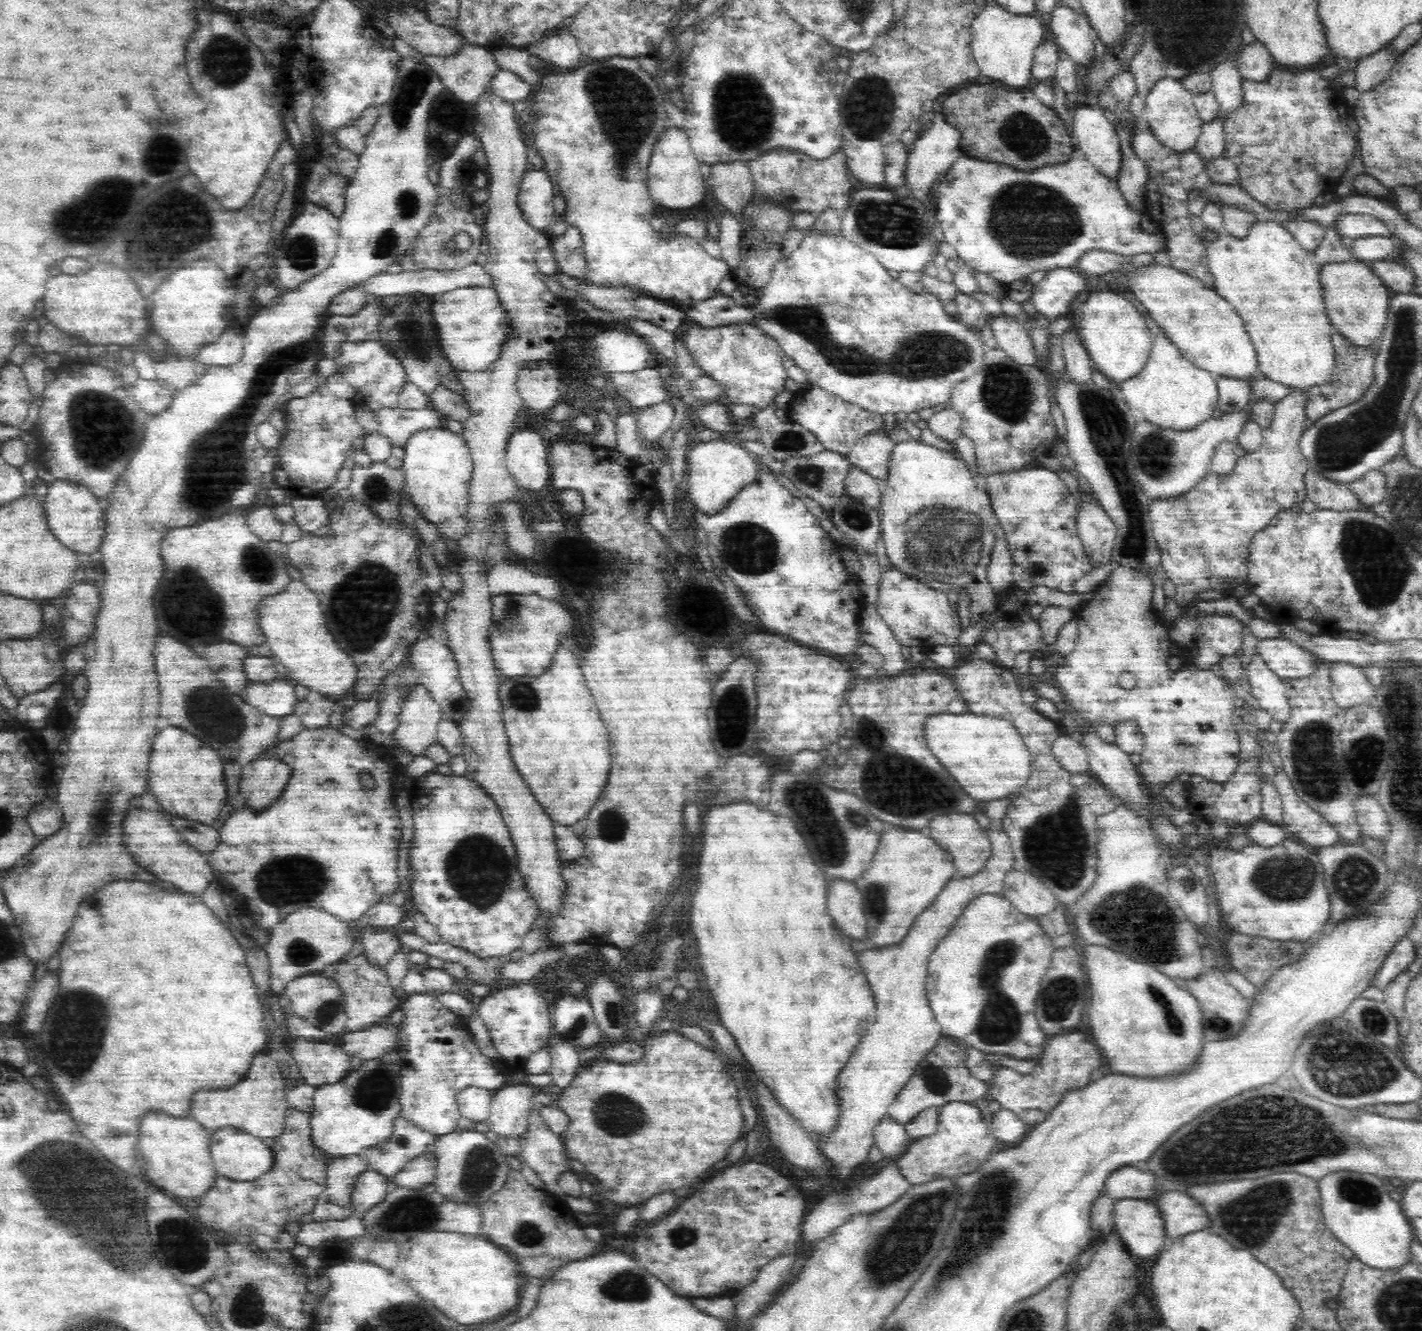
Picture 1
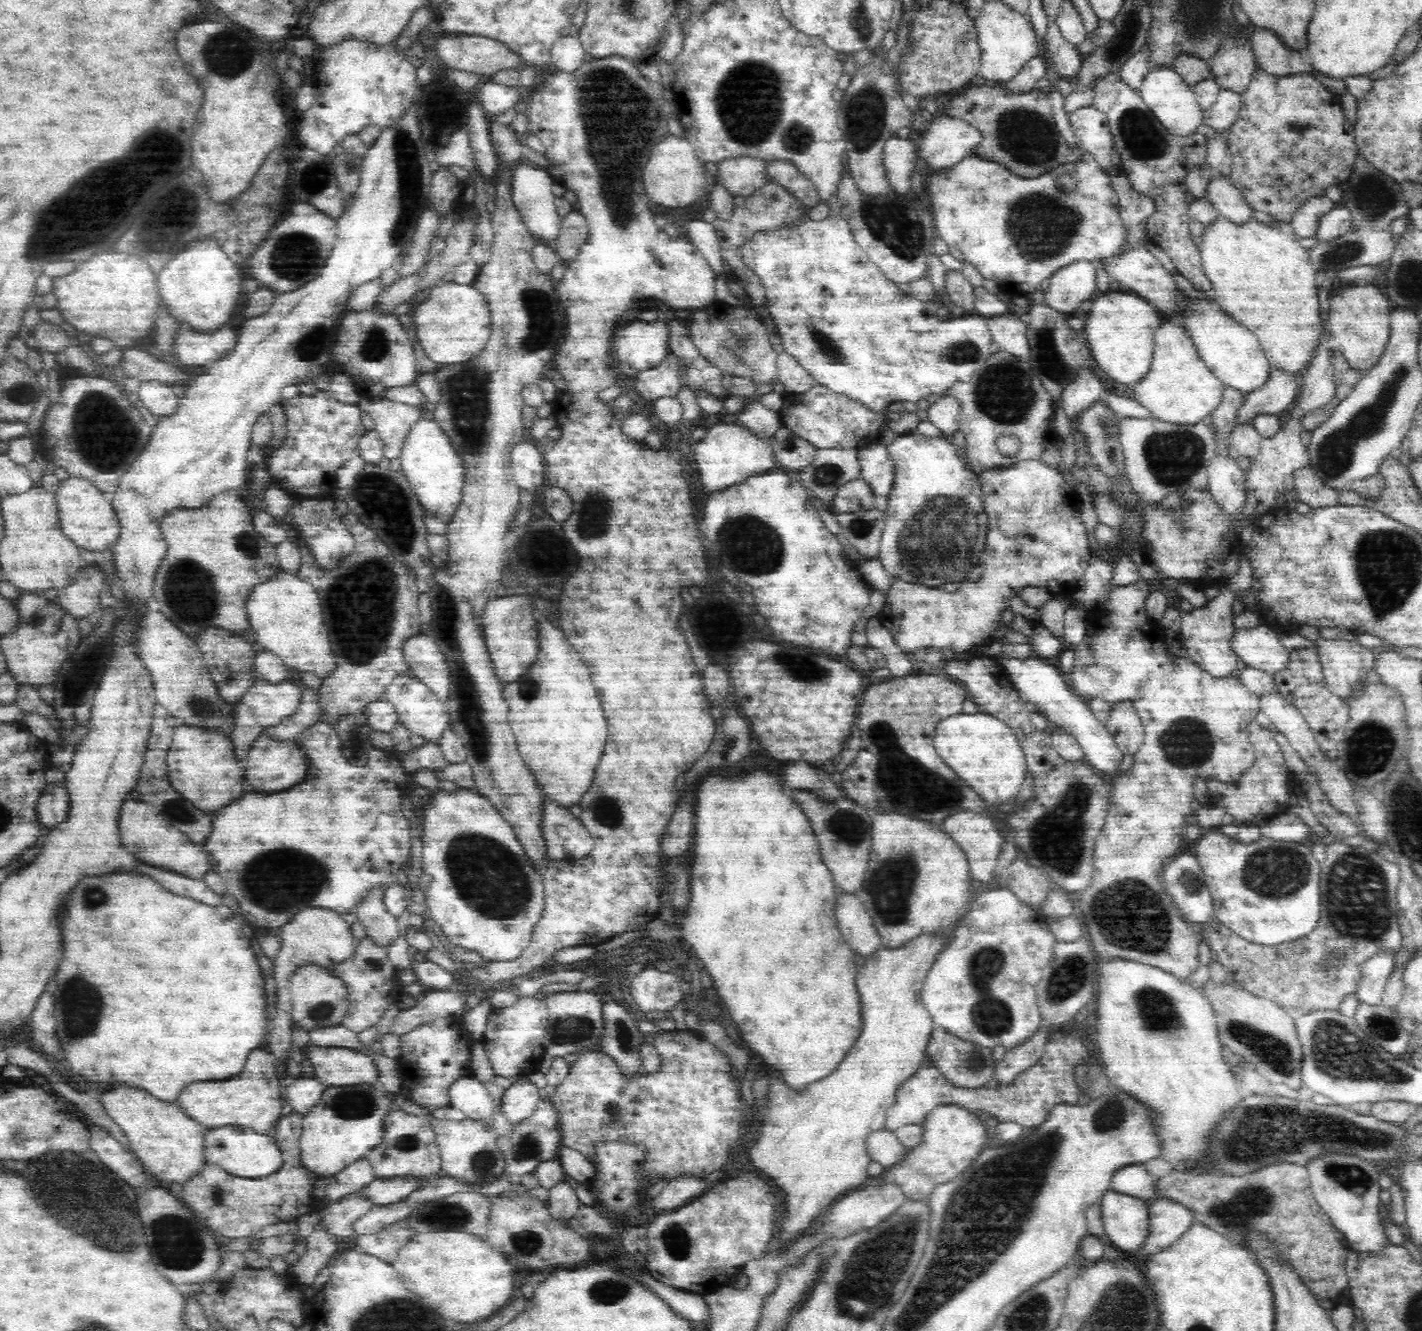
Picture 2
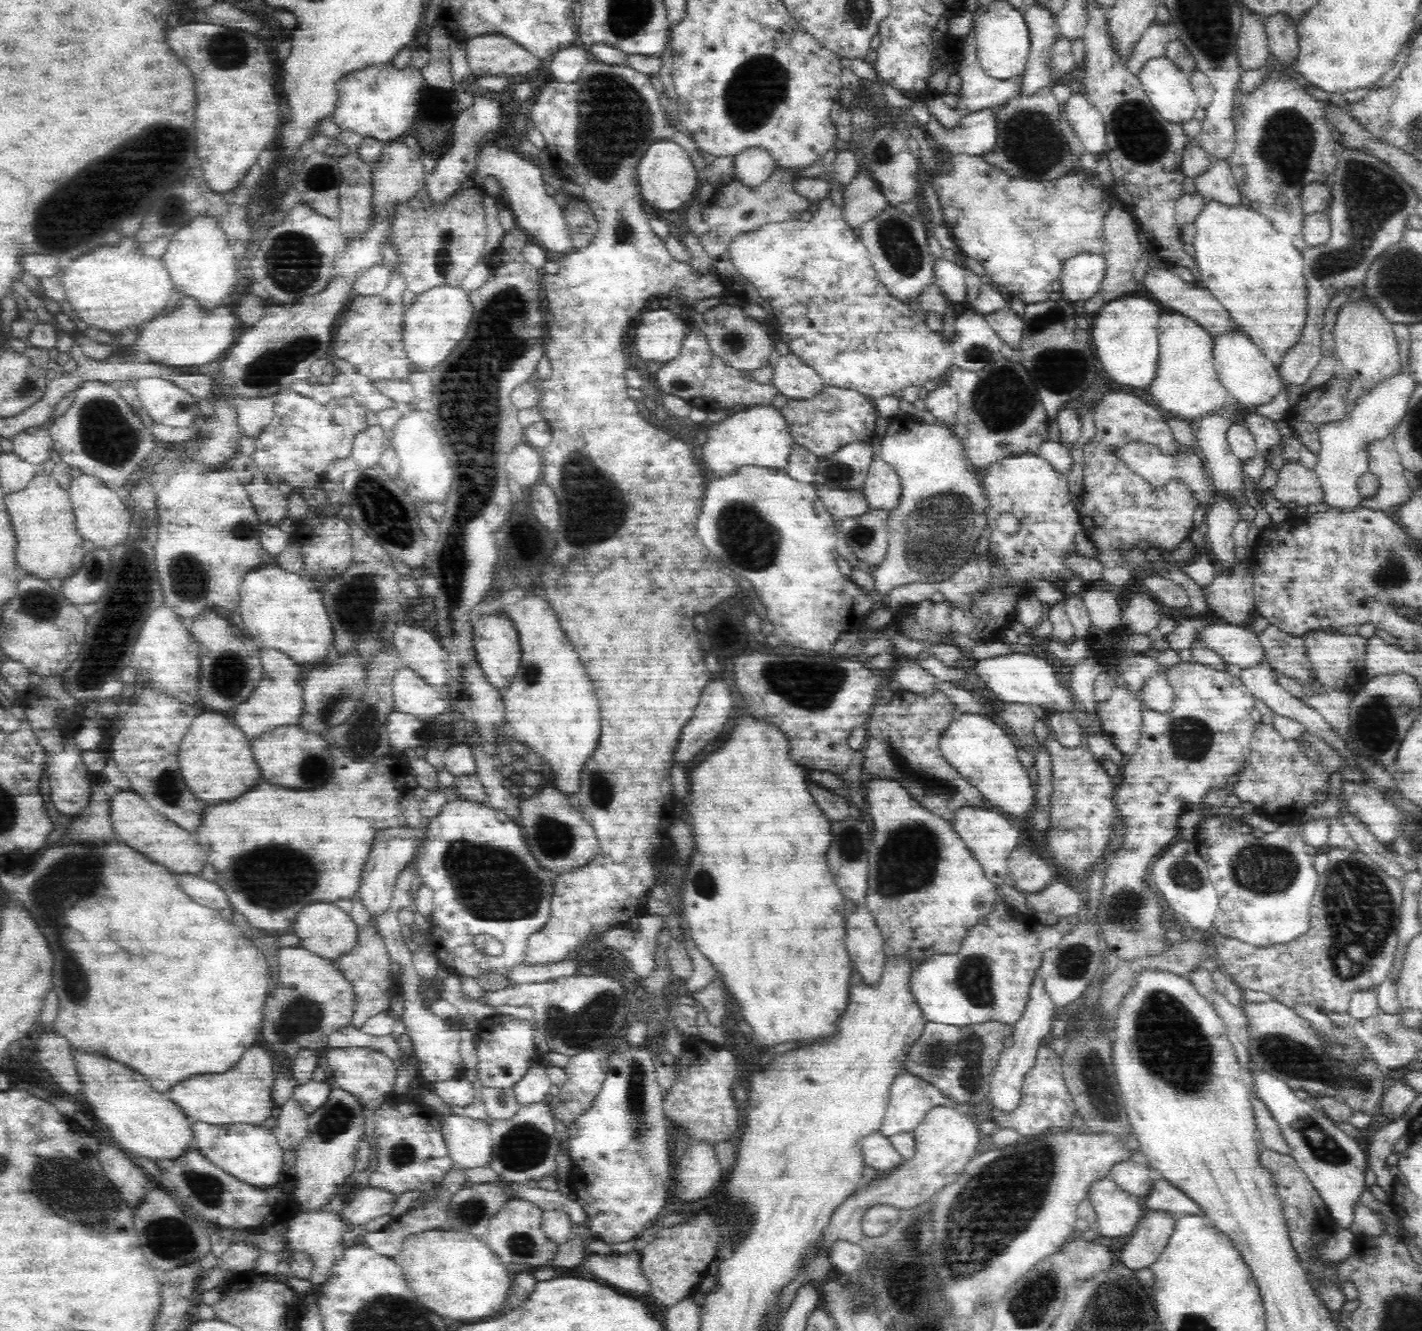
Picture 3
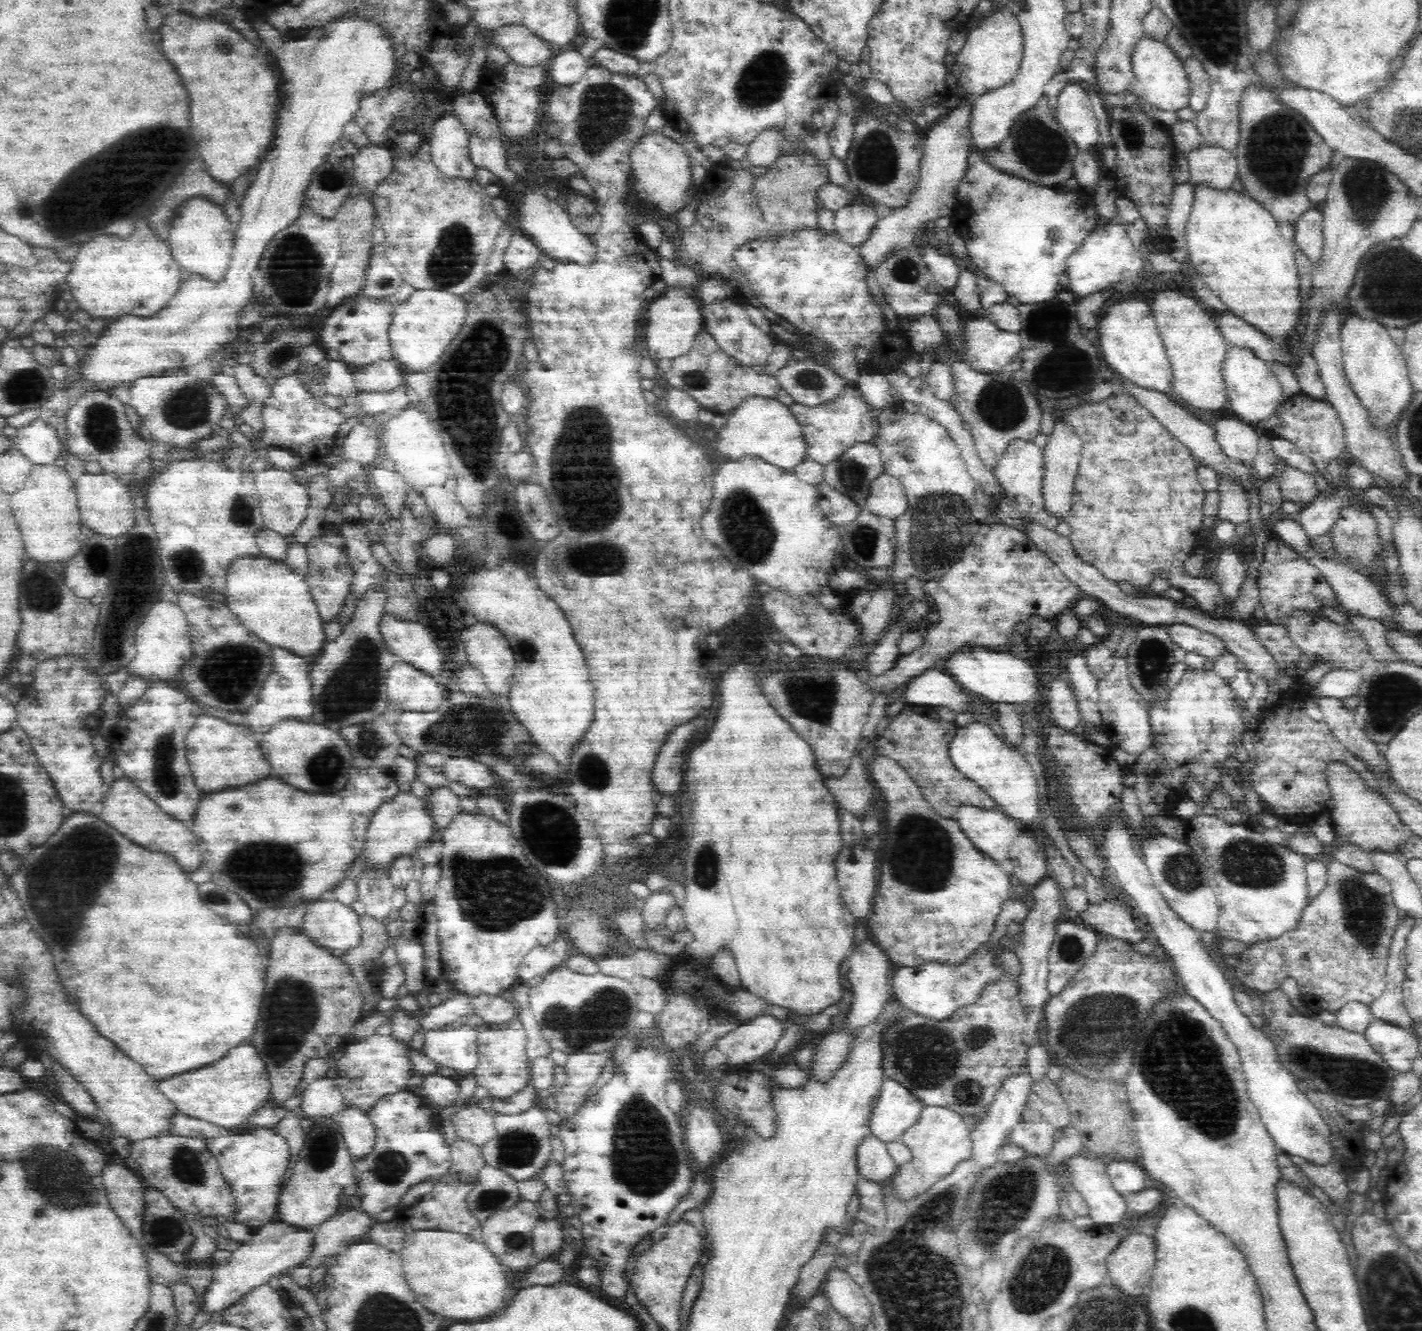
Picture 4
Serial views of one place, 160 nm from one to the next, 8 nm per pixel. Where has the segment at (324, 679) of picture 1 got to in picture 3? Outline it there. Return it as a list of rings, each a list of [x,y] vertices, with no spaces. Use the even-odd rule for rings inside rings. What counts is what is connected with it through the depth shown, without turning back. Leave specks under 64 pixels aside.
[[[271,560],[246,570],[238,582],[237,592],[235,609],[258,646],[283,650],[300,663],[318,662],[326,657],[328,645],[334,640],[333,628],[323,594],[305,575],[290,572]]]

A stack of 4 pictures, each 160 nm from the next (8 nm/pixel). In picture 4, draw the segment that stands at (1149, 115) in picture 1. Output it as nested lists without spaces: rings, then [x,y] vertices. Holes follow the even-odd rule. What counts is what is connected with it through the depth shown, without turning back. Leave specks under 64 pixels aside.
[[[1142,30],[1130,50],[1130,70],[1135,76],[1132,91],[1143,94],[1152,104],[1173,111],[1188,104],[1189,78],[1182,65],[1182,57],[1165,39],[1150,34],[1148,30]]]

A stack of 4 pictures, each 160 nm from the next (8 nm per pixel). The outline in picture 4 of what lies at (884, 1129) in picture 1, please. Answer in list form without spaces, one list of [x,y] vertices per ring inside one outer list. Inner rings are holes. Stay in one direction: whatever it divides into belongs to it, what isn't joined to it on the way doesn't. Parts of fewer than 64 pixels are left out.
[[[870,1134],[862,1138],[855,1152],[858,1175],[865,1180],[883,1183],[897,1172],[898,1167],[894,1165],[885,1144]]]

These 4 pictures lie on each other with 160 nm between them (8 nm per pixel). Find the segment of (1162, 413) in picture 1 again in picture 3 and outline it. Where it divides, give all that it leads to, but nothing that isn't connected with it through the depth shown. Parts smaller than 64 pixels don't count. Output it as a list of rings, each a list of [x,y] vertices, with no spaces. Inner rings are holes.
[[[1163,305],[1158,312],[1157,330],[1160,354],[1157,377],[1151,386],[1153,398],[1168,411],[1197,420],[1228,406],[1232,400],[1215,371],[1216,340],[1212,334],[1196,318]]]

